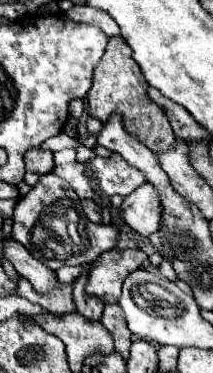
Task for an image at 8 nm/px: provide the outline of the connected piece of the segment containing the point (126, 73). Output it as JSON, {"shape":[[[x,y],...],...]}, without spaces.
{"shape":[[[110,37],[106,45],[106,53],[96,65],[92,87],[88,91],[88,113],[98,117],[100,121],[106,121],[112,111],[120,111],[124,115],[126,129],[136,135],[148,149],[154,153],[166,151],[176,141],[174,131],[170,127],[170,121],[166,117],[166,111],[154,103],[148,95],[148,83],[138,67],[138,63],[132,59],[132,49],[124,41],[124,37]]]}

